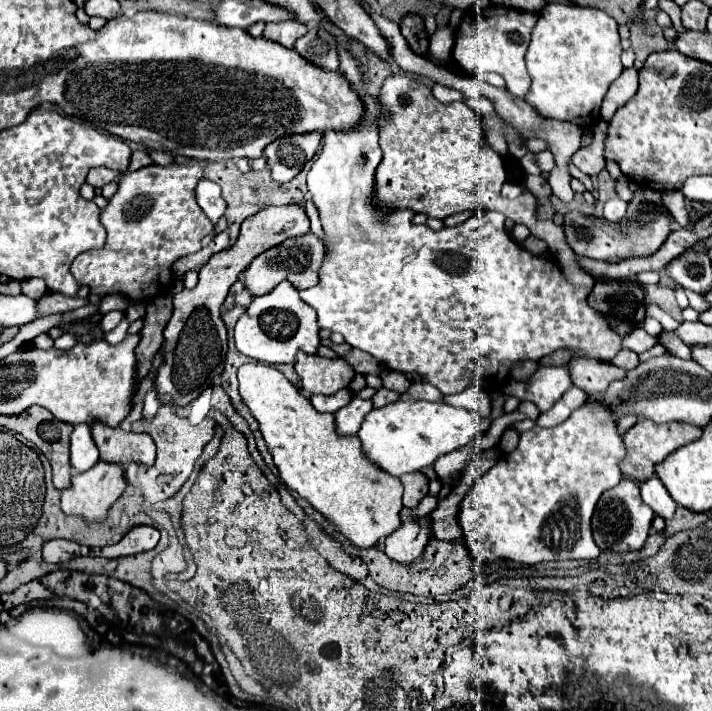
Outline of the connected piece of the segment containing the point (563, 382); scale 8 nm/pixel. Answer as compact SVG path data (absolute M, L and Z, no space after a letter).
M568 365L538 367L538 371L522 383L510 381L504 387L506 395L514 395L520 401L532 401L544 413L548 411L568 389L572 387Z

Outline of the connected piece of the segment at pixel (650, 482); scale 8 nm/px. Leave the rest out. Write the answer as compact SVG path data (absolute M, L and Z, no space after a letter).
M656 475L652 479L646 479L644 483L640 483L640 491L642 491L644 503L648 503L656 515L660 515L664 519L670 519L674 515L676 503L668 495L666 487L660 483L660 479Z

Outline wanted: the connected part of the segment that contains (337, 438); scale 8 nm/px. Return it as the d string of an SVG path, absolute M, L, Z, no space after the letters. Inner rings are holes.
M250 361L238 369L238 391L258 421L266 447L284 485L310 501L356 547L374 547L400 525L402 483L394 475L372 467L360 451L358 435L340 435L332 413L318 413L278 369Z

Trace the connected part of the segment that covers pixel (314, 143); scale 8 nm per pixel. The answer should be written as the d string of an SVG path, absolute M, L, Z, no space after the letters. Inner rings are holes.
M302 133L280 137L268 145L264 157L272 169L272 179L280 183L290 181L304 167L304 163L314 157L320 141L322 133Z

